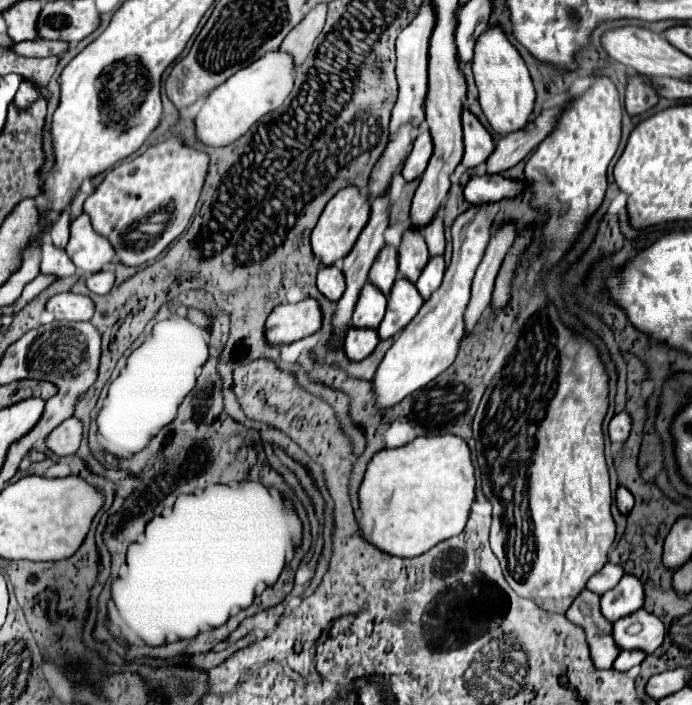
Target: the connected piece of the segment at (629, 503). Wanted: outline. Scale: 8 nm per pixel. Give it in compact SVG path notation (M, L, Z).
M619 487L615 503L617 503L617 509L621 511L621 515L627 515L633 509L633 495L625 487Z

